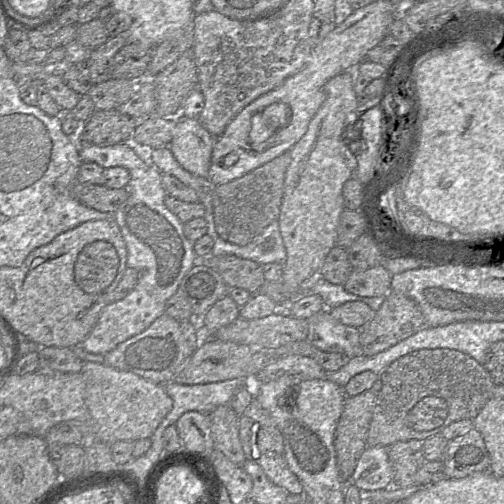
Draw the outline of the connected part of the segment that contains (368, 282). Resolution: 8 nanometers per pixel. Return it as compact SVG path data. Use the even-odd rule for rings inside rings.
M384 264L367 270L353 269L344 288L349 293L361 297L386 296L391 290L392 276Z

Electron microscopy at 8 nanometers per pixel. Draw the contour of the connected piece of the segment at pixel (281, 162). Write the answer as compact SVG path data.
M285 152L244 176L213 188L213 216L219 237L226 242L245 246L278 220L290 162L290 152Z

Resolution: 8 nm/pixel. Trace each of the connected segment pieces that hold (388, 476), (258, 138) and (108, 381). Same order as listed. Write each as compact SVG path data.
M367 447L350 482L360 491L389 488L393 483L393 469L389 461L388 447Z
M271 104L262 113L257 113L252 117L249 139L254 144L268 140L278 130L286 126L291 119L291 110L284 104Z
M84 362L80 374L85 384L85 404L92 420L95 439L112 444L116 441L137 441L150 438L163 418L172 409L172 399L164 390L164 384L156 384L125 370L104 363Z

